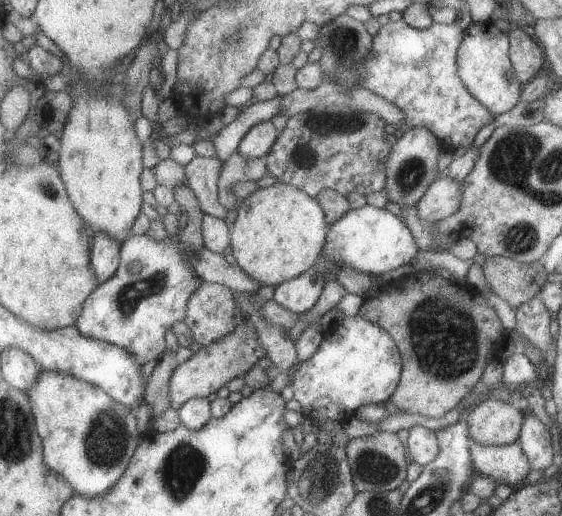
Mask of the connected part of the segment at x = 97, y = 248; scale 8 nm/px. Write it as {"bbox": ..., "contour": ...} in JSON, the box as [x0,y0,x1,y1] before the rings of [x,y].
{"bbox":[91,234,121,285],"contour":[[[96,234],[91,249],[91,266],[99,285],[111,278],[119,266],[121,241],[108,234]]]}

